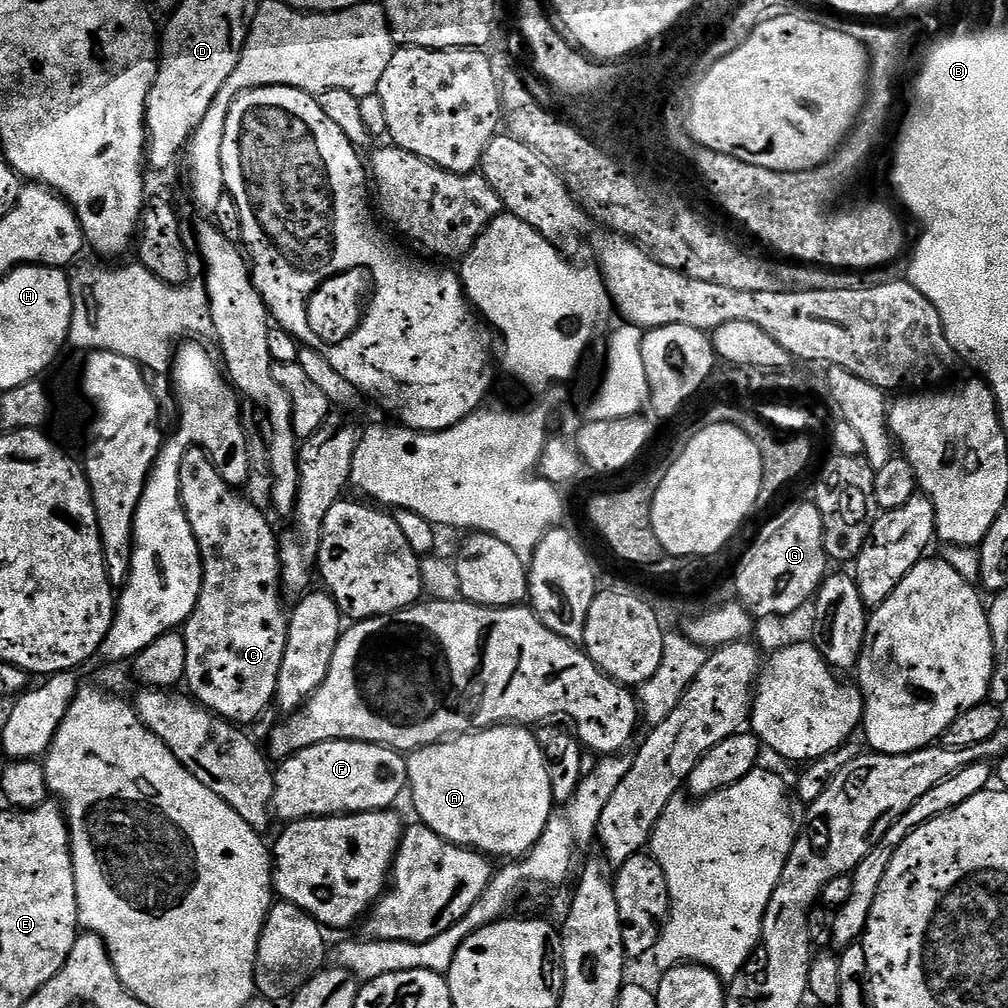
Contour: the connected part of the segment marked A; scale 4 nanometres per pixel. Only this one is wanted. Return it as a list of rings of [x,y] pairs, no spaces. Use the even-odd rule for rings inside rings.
[[[515,722],[498,724],[491,728],[481,728],[471,732],[457,735],[438,744],[425,744],[422,748],[417,748],[415,752],[407,757],[408,762],[408,788],[410,796],[412,792],[412,804],[416,807],[419,823],[426,825],[434,834],[438,834],[443,840],[449,840],[452,844],[458,844],[462,848],[471,848],[478,852],[483,852],[489,857],[508,856],[504,858],[523,858],[528,855],[529,850],[542,838],[546,830],[548,820],[554,811],[554,797],[550,790],[550,774],[548,764],[544,760],[544,751],[540,748],[540,741],[535,735],[532,736],[527,727]]]

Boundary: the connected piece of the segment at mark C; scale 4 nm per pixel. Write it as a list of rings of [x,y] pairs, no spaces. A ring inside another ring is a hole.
[[[199,446],[187,448],[178,470],[178,482],[180,483],[180,501],[184,507],[186,518],[190,522],[190,530],[194,530],[194,538],[200,547],[200,561],[204,567],[204,577],[202,578],[202,590],[198,594],[196,608],[190,614],[188,623],[183,625],[182,635],[186,642],[186,674],[184,680],[188,684],[187,691],[209,712],[224,717],[225,720],[237,726],[249,726],[268,707],[273,707],[276,699],[276,683],[278,674],[282,670],[282,658],[286,654],[286,642],[288,641],[288,618],[289,613],[284,612],[284,600],[282,595],[280,577],[280,545],[278,543],[278,532],[272,529],[272,524],[247,500],[244,496],[239,496],[237,489],[226,482],[223,471],[212,460],[211,456]]]

